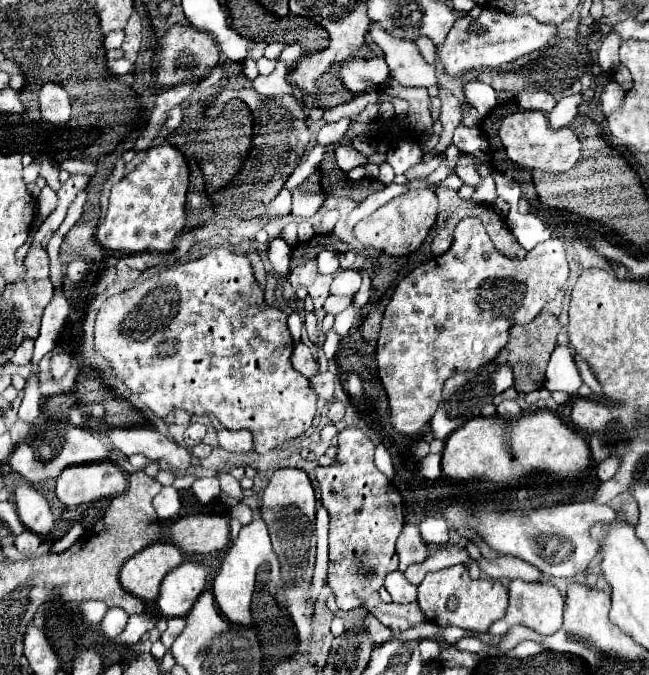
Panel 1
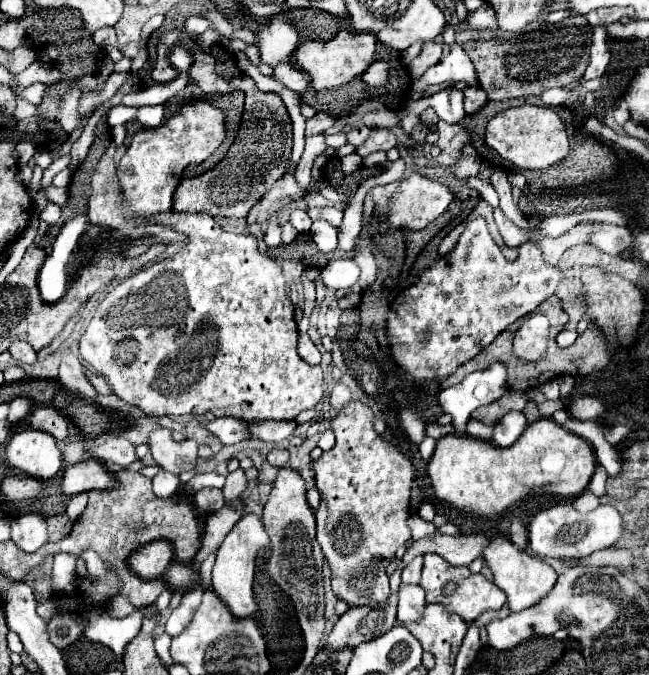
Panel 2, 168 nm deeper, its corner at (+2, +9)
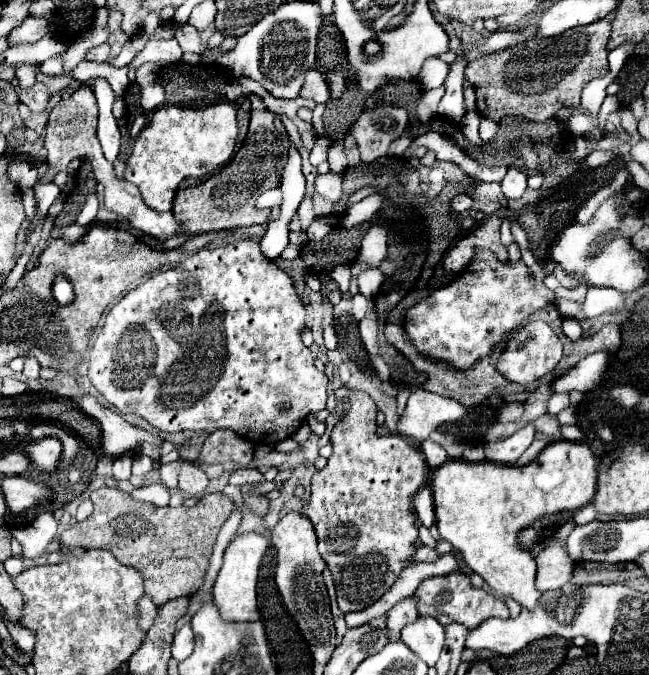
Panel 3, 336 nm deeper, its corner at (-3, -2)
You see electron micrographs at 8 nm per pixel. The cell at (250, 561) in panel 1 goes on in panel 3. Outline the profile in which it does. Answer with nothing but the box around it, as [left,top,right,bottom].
[213,534,267,622]

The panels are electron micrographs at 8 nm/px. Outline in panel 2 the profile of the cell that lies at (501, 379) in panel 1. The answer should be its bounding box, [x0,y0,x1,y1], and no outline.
[438,363,506,431]

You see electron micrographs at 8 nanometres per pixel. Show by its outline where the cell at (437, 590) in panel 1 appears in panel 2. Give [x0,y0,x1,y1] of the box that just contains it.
[420,555,506,623]

